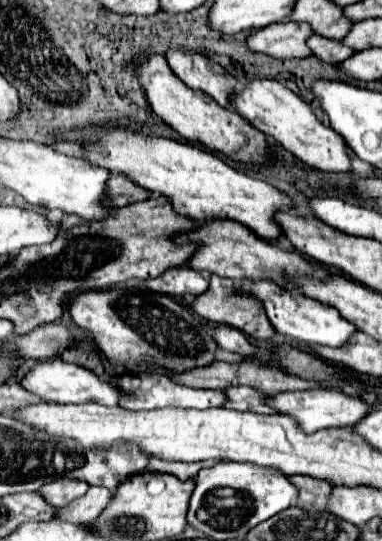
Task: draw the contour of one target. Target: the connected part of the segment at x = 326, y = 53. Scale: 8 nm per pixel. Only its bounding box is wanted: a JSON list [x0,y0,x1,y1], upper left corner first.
[308,34,354,64]

